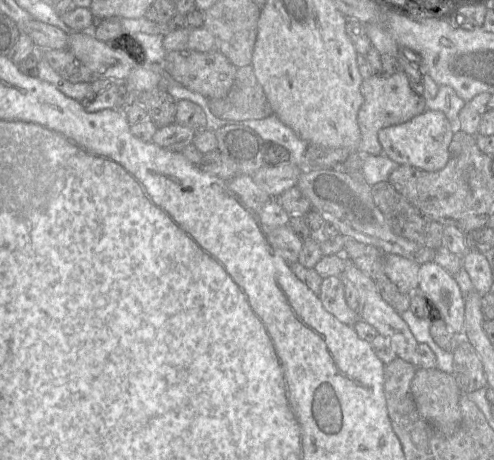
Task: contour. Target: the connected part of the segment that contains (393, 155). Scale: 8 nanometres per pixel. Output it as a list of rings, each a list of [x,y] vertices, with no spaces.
[[[426,109],[406,122],[380,129],[378,139],[382,154],[395,163],[435,172],[444,168],[449,160],[449,145],[454,132],[455,126],[443,112]]]

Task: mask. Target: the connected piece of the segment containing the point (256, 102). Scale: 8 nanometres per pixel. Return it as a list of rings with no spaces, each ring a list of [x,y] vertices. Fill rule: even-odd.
[[[251,65],[237,68],[233,85],[224,98],[208,100],[212,113],[224,120],[257,120],[273,114]]]

